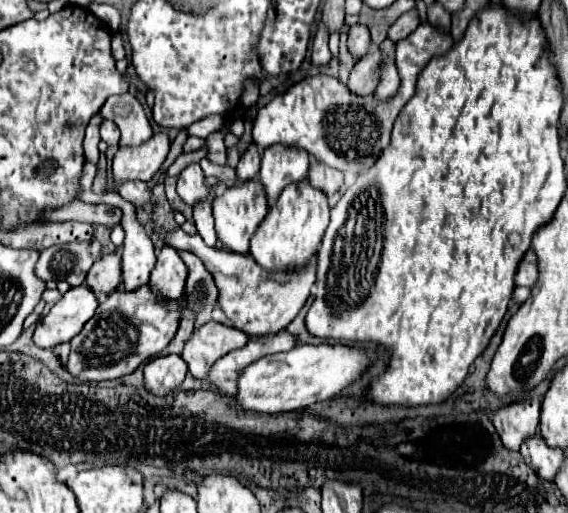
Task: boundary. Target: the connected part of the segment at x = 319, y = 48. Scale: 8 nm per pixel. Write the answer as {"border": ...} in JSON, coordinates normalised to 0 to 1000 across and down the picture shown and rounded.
{"border":[[[570,47],[560,51],[560,62],[553,70],[553,90],[549,90],[549,125],[553,129],[574,129],[581,121],[585,105],[577,97],[577,58]]]}

